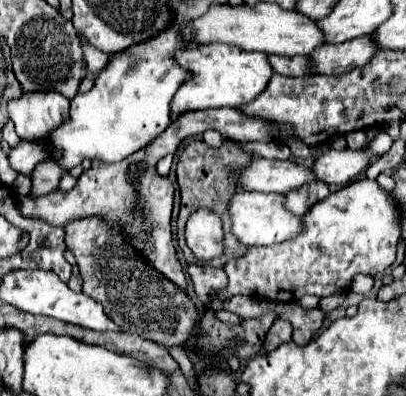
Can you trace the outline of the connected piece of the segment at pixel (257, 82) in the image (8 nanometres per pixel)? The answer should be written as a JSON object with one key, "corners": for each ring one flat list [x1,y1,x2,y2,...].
{"corners":[[209,43,209,45,199,45,195,49,179,51,177,61,193,73,193,79,185,81,181,89,175,93,173,105,171,105,173,119,185,111,247,105,259,93,265,91,269,79,273,77,273,67,265,53,245,51,241,47,225,45,225,43]]}

